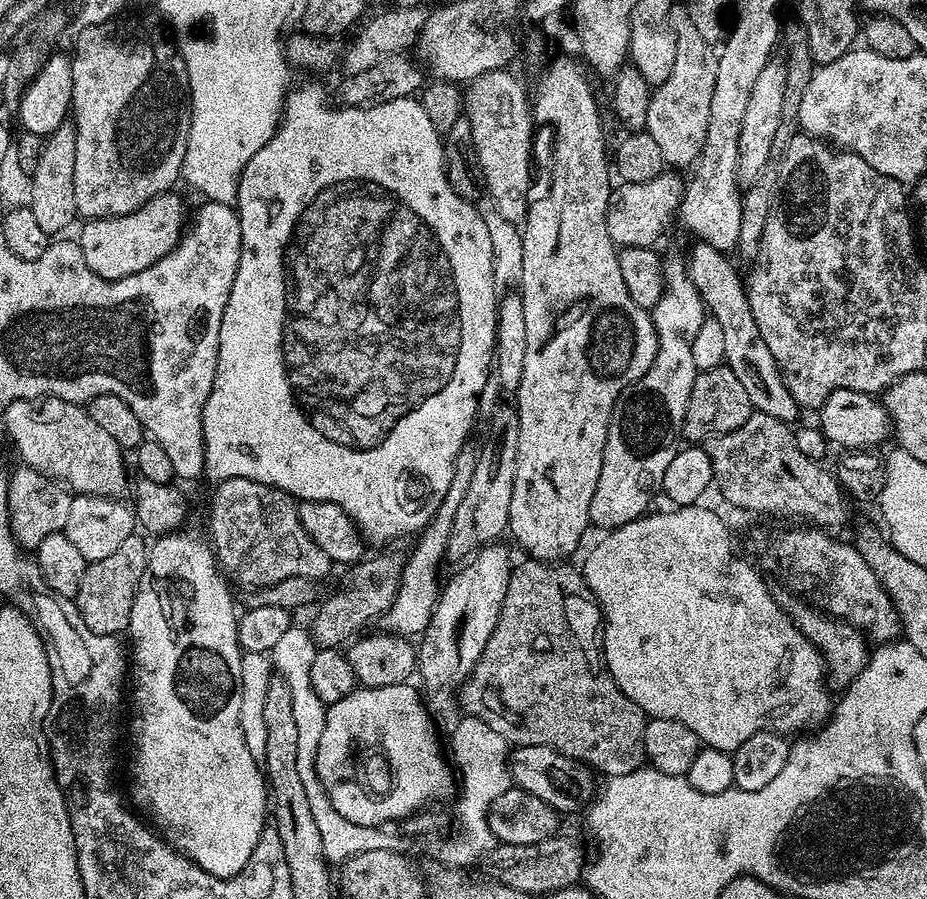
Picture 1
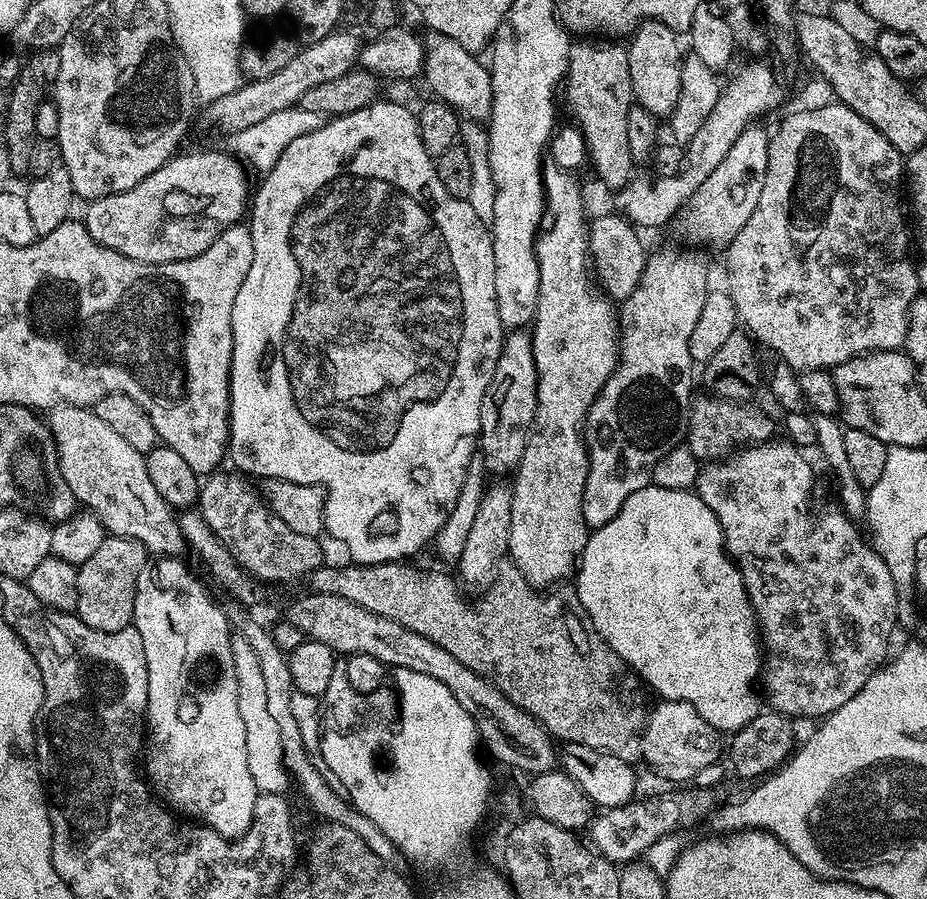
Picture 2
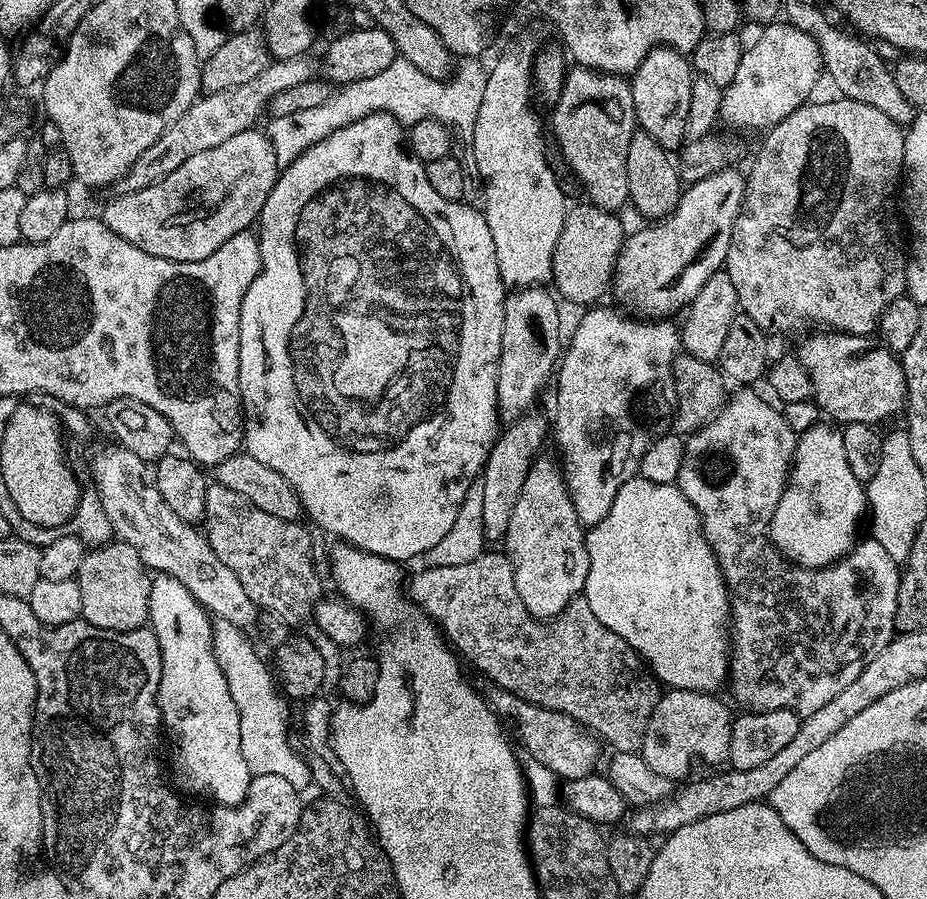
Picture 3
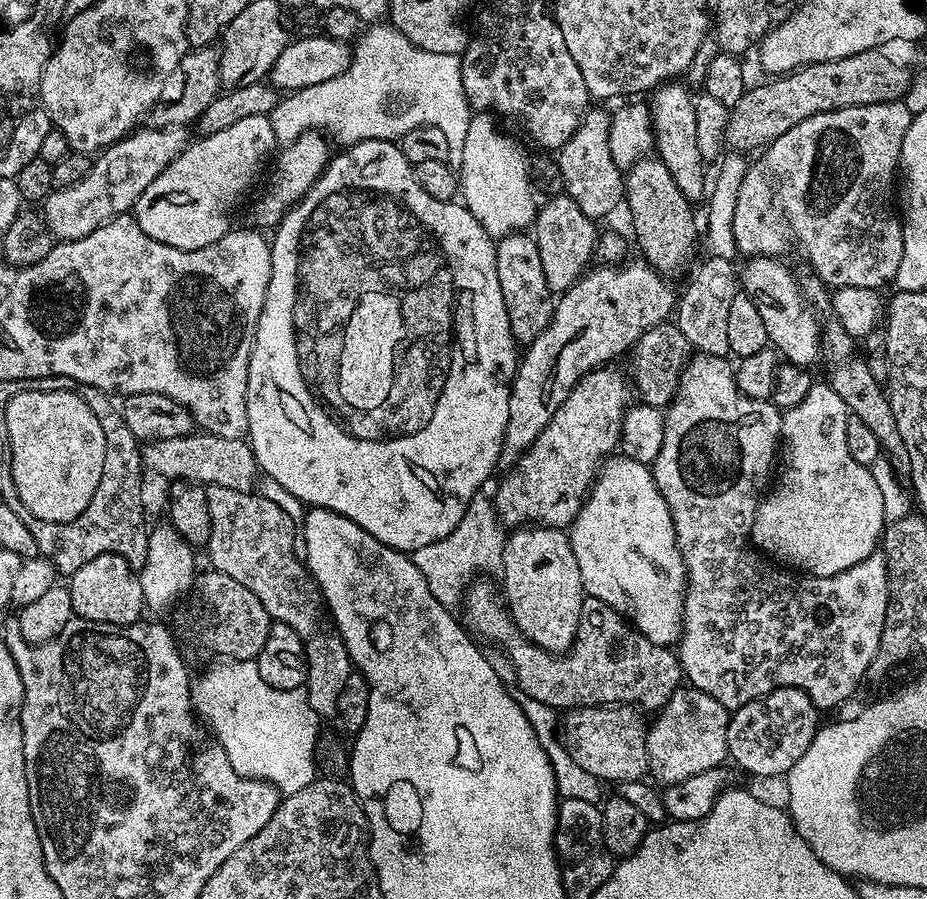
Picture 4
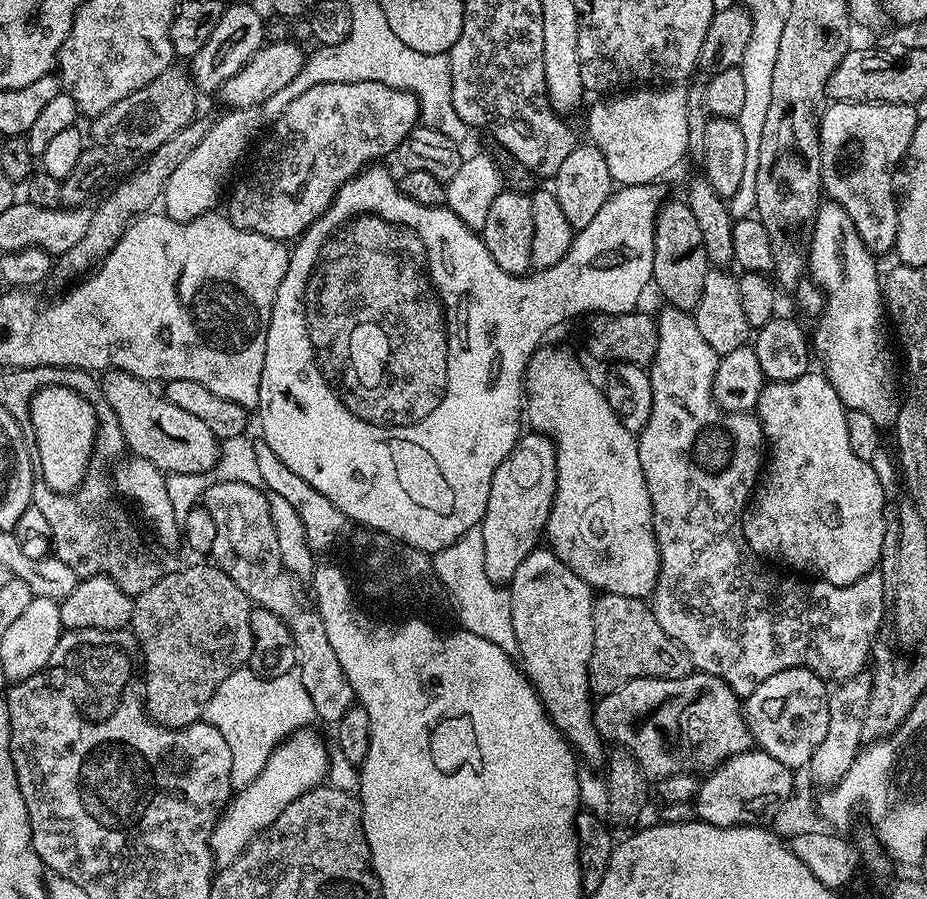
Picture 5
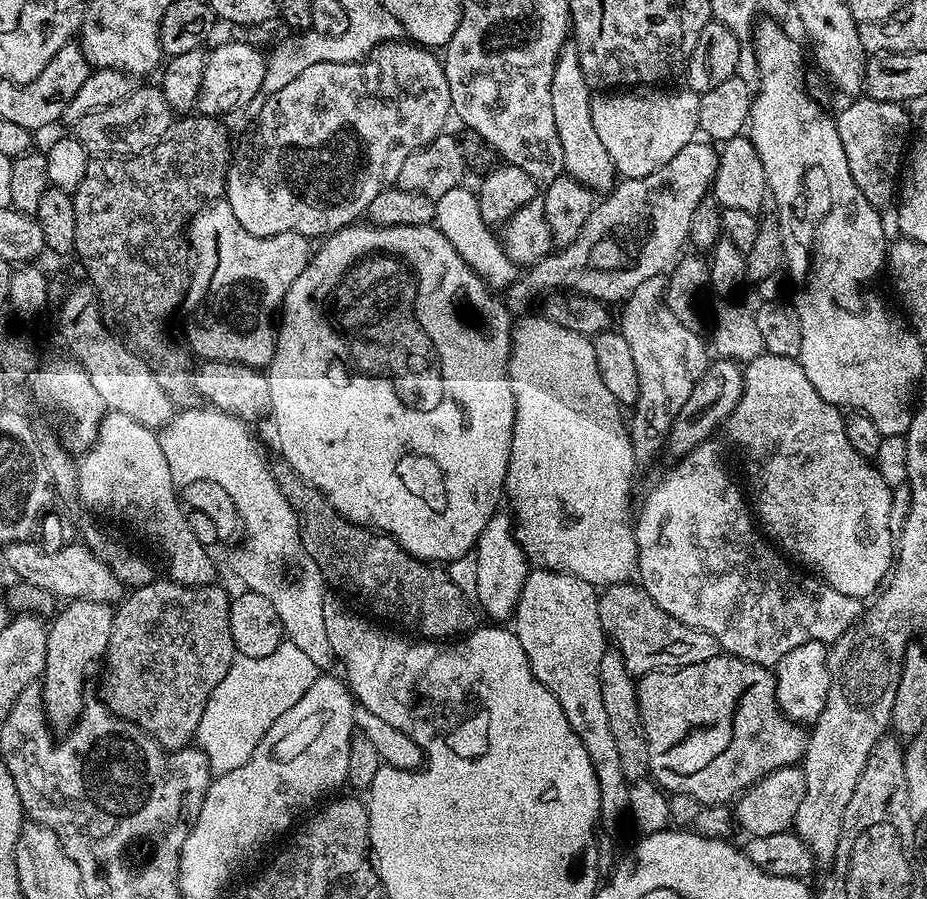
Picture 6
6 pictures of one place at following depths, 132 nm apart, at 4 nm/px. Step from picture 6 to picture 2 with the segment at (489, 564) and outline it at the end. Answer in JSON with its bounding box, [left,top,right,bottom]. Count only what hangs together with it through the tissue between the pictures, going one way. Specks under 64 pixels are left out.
[582,248,709,530]

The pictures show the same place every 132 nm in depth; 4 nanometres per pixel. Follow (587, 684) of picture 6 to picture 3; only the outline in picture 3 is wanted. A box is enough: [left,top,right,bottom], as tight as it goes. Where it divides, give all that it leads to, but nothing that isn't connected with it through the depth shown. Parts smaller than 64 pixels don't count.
[502,455,590,618]

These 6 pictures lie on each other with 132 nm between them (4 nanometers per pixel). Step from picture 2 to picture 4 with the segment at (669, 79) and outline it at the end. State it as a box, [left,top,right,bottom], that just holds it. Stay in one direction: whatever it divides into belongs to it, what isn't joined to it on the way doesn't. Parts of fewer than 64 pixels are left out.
[650,82,710,202]

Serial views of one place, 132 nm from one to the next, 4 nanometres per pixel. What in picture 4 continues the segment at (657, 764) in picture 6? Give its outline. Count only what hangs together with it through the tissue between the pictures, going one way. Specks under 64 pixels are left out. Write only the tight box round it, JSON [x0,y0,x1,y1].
[562,704,649,785]

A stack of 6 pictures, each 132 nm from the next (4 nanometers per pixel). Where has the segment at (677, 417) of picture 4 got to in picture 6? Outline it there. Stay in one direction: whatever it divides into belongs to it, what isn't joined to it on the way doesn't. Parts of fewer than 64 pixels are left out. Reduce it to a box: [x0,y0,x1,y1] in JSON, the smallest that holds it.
[618,275,862,666]

